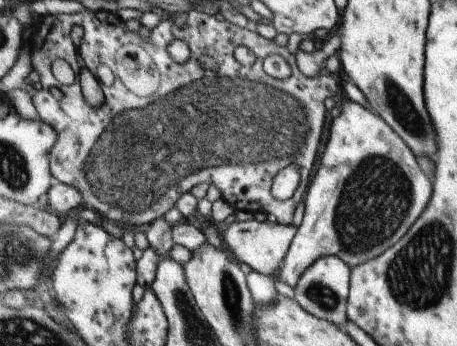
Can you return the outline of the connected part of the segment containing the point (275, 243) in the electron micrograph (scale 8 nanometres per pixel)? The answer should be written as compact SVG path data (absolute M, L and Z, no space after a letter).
M255 217L251 221L238 221L231 223L225 231L222 232L224 247L231 255L241 263L246 263L253 270L268 275L274 276L279 267L282 267L286 261L287 254L291 249L291 243L294 242L295 235L299 233L299 226L291 224L275 223L271 224L268 221L262 221Z

